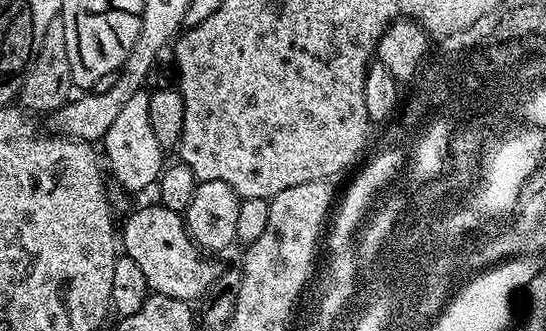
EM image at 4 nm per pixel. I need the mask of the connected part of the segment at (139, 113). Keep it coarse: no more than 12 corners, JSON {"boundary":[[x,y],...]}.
{"boundary":[[148,91],[111,122],[108,171],[127,191],[152,189],[163,149],[151,130]]}

